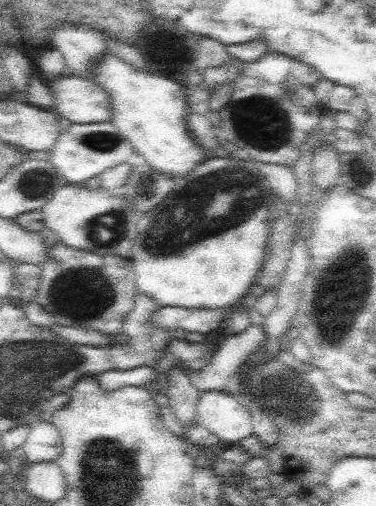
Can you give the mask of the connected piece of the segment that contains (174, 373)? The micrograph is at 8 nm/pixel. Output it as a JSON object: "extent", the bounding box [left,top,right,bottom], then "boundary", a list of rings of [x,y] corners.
{"extent":[165,364,201,429],"boundary":[[[175,364],[165,373],[168,379],[168,403],[174,409],[177,418],[187,429],[197,420],[198,401],[201,391],[193,385],[188,373]]]}

